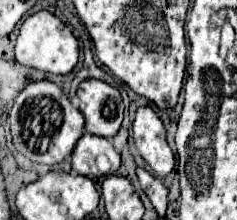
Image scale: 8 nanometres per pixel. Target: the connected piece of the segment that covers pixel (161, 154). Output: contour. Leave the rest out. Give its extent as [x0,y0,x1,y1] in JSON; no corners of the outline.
[132,106,174,176]

